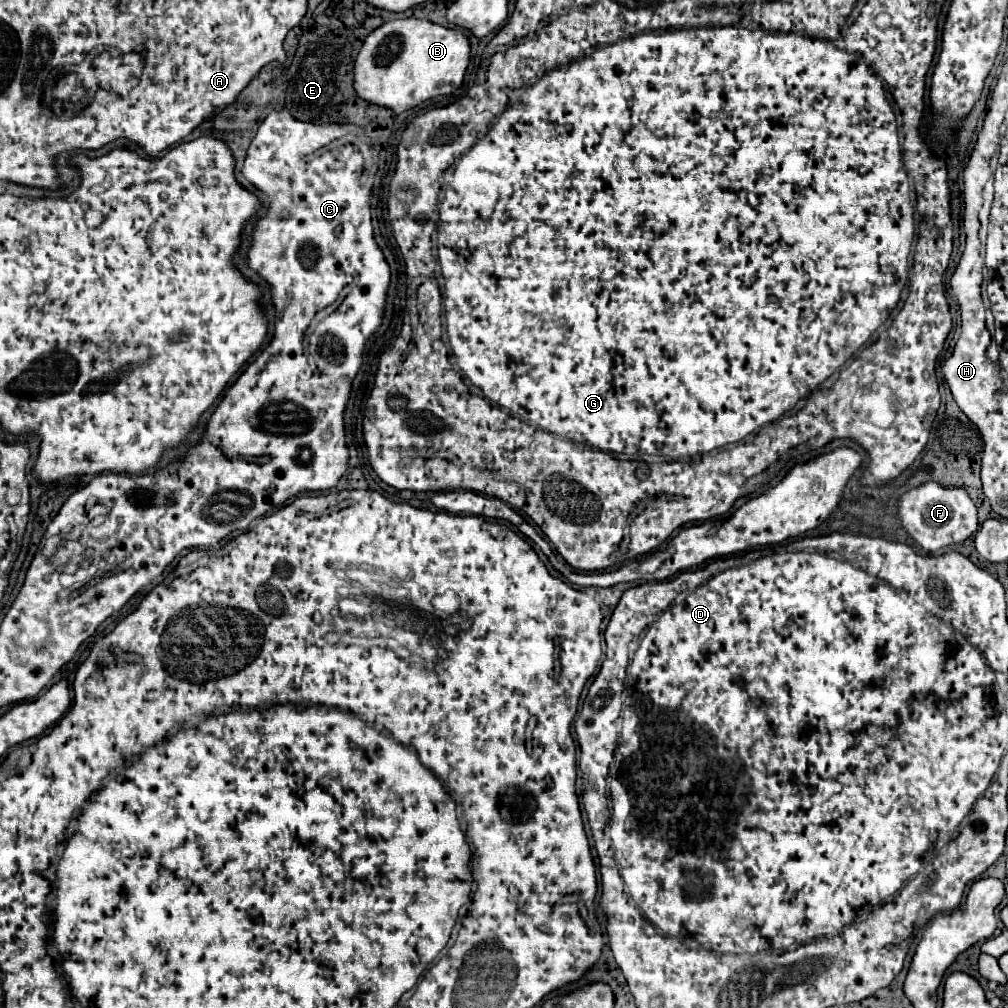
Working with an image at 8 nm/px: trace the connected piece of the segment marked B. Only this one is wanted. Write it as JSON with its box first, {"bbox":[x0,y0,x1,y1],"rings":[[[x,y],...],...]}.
{"bbox":[354,17,470,113],"rings":[[[418,17],[390,19],[366,37],[356,61],[354,89],[364,101],[402,113],[426,99],[456,91],[464,81],[468,63],[470,41],[458,27],[444,27]]]}

